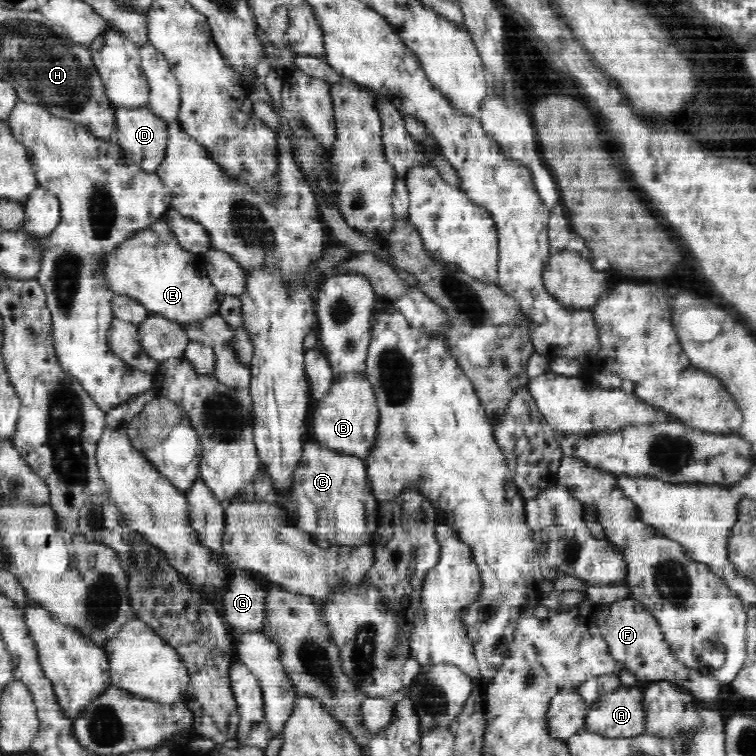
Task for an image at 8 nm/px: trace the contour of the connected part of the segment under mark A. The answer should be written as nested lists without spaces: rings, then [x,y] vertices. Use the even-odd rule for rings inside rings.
[[[619,687],[587,704],[583,728],[608,738],[636,736],[643,732],[641,690]]]

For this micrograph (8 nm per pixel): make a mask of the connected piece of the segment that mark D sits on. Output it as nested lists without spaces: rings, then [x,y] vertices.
[[[147,105],[139,107],[115,107],[113,136],[128,163],[135,164],[144,172],[154,174],[165,155],[167,123],[156,116]]]

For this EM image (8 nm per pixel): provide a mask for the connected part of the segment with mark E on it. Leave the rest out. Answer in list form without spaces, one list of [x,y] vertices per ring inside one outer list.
[[[168,212],[158,220],[131,232],[127,239],[96,256],[93,275],[116,296],[127,296],[143,304],[151,314],[182,324],[218,310],[217,288],[207,273],[201,253],[193,253],[180,245],[172,231]]]

